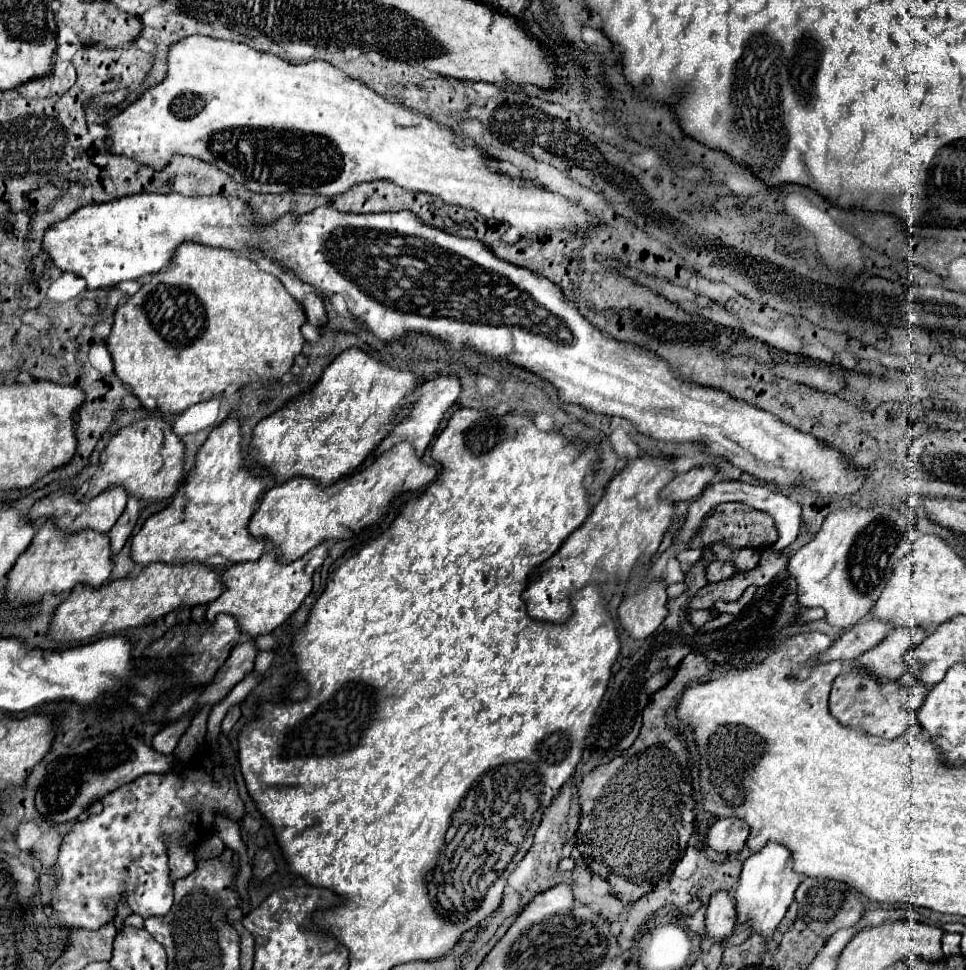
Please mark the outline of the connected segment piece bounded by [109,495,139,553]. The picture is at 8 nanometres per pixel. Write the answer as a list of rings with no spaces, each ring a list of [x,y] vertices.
[[[129,495],[123,515],[117,519],[117,523],[109,531],[113,553],[121,551],[121,547],[125,545],[127,537],[131,535],[131,531],[133,531],[133,527],[137,523],[137,519],[139,519],[139,499],[135,499],[135,495]]]

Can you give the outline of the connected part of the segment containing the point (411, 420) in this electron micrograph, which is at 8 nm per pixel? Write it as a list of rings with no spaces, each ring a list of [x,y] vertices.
[[[439,375],[439,377],[435,377],[435,379],[429,379],[429,381],[415,393],[415,405],[413,405],[411,415],[409,415],[407,419],[403,419],[403,421],[379,443],[377,453],[383,453],[383,451],[387,451],[393,443],[407,439],[407,441],[413,441],[415,451],[417,451],[417,455],[421,457],[423,451],[425,451],[425,447],[427,447],[429,441],[433,439],[435,431],[439,429],[441,419],[445,417],[445,413],[449,411],[449,407],[455,405],[455,401],[459,399],[459,395],[461,395],[461,383],[459,383],[459,377],[457,377],[457,375]]]

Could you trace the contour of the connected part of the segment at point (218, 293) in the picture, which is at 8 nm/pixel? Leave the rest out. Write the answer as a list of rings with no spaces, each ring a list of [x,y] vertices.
[[[181,243],[175,249],[169,267],[151,275],[149,283],[143,283],[141,289],[135,295],[127,297],[127,301],[117,307],[115,317],[113,317],[113,329],[111,329],[111,335],[107,337],[105,345],[111,353],[115,375],[131,389],[131,393],[141,401],[141,405],[147,411],[159,409],[159,411],[165,411],[165,413],[183,413],[191,405],[195,405],[199,401],[207,401],[207,399],[223,393],[231,383],[241,387],[241,385],[249,385],[249,383],[269,383],[269,381],[281,379],[281,375],[291,369],[293,357],[301,353],[301,347],[305,343],[305,339],[299,331],[303,323],[305,323],[303,307],[285,291],[285,287],[281,285],[281,281],[277,277],[273,277],[271,273],[261,271],[253,261],[249,261],[245,257],[237,257],[229,249],[205,247],[205,245],[199,245],[199,243]]]

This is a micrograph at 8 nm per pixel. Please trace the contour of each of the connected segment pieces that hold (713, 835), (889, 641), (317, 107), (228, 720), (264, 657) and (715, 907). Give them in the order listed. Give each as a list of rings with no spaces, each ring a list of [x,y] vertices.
[[[737,817],[719,819],[709,827],[707,843],[719,853],[739,853],[749,837],[749,827]]]
[[[919,627],[893,629],[877,647],[855,659],[855,665],[863,665],[863,669],[869,669],[879,679],[899,679],[907,673],[905,655],[921,645],[927,635],[927,629]]]
[[[191,35],[173,43],[167,53],[165,79],[149,87],[121,113],[107,119],[105,127],[109,137],[107,151],[111,155],[127,155],[155,169],[167,165],[175,153],[191,155],[217,165],[233,181],[243,183],[253,193],[299,191],[331,197],[359,183],[387,179],[403,189],[435,195],[445,205],[459,205],[477,211],[481,217],[507,221],[511,227],[519,227],[521,235],[575,225],[589,227],[595,221],[587,211],[571,205],[561,195],[541,187],[517,187],[511,179],[489,169],[485,165],[487,155],[461,135],[421,111],[389,101],[365,83],[349,79],[327,61],[295,65],[243,43],[203,35]]]
[[[239,705],[233,706],[227,715],[225,716],[222,724],[221,724],[221,732],[224,735],[228,735],[228,733],[231,731],[235,723],[239,720],[241,717],[242,712]]]
[[[274,651],[259,652],[255,660],[254,672],[256,673],[257,670],[258,673],[264,674],[269,669],[274,659]]]
[[[729,891],[713,893],[705,915],[705,923],[709,937],[715,941],[723,941],[723,937],[727,937],[733,931],[737,923],[737,913],[735,913],[735,901],[731,899]]]

